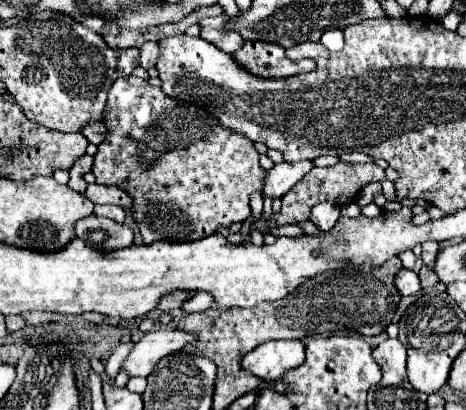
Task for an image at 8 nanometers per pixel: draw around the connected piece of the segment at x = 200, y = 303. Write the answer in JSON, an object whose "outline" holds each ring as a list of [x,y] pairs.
{"outline":[[[195,293],[195,297],[189,297],[187,303],[183,303],[183,311],[185,313],[195,313],[195,311],[205,311],[209,307],[213,307],[215,301],[211,299],[211,295],[207,293]]]}

